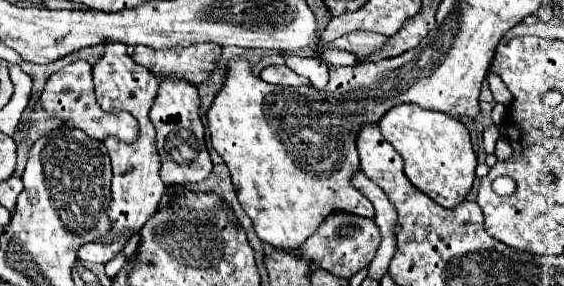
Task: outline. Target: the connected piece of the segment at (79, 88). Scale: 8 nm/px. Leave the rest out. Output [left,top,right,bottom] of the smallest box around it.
[41,60,137,142]

